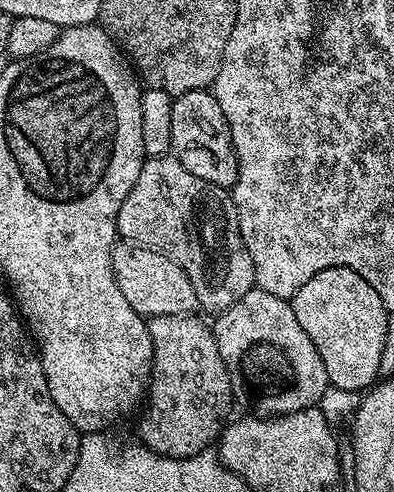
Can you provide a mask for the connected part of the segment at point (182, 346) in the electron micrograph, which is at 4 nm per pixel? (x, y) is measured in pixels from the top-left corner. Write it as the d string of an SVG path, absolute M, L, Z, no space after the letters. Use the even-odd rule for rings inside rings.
M192 313L150 317L147 325L153 341L153 361L138 438L153 453L174 459L208 450L222 435L226 415L233 408L229 373L225 361L221 361L215 332L197 316Z

